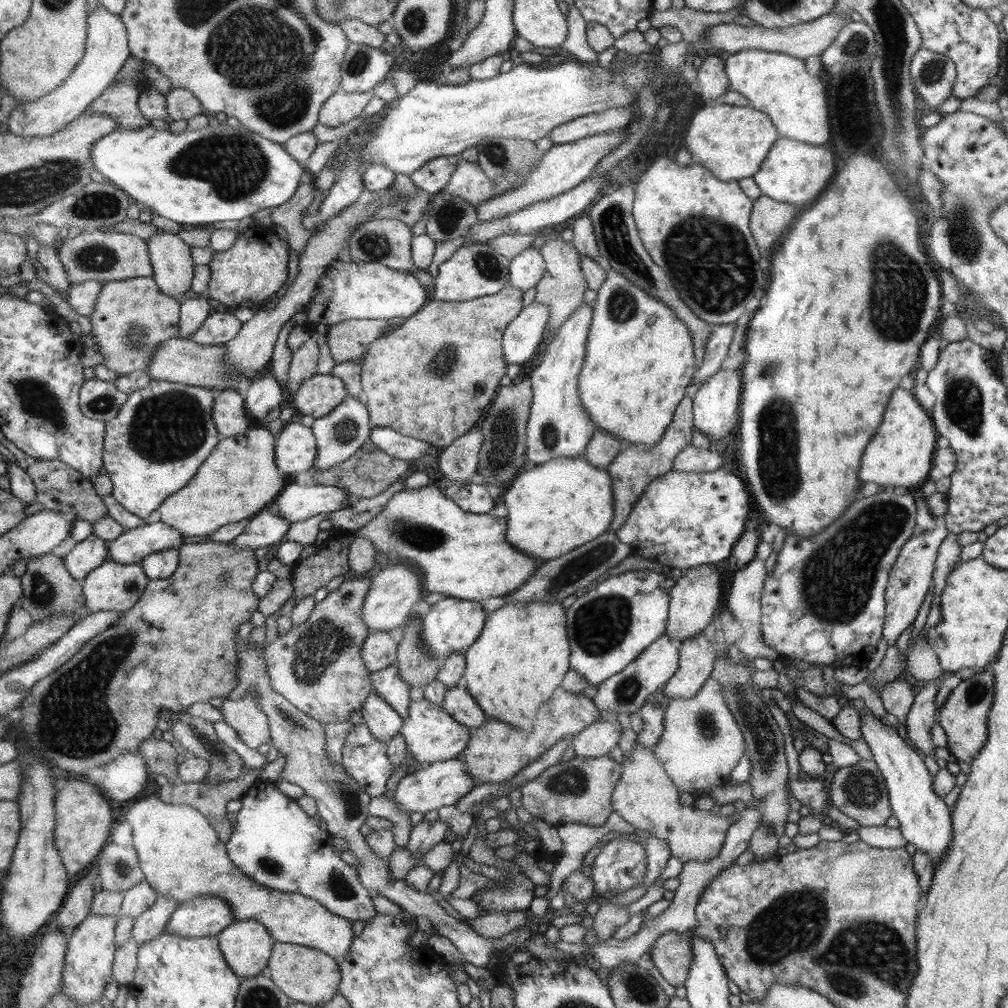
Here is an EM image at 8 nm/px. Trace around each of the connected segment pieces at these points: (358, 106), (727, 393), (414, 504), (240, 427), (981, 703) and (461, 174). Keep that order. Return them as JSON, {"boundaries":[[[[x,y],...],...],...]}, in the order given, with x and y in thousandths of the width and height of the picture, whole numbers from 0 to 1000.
{"boundaries":[[[[337,87],[319,104],[315,122],[333,127],[342,121],[347,121],[360,114],[363,103],[371,95],[370,89],[345,91]]],[[[714,366],[710,371],[700,376],[692,384],[688,385],[688,423],[706,435],[718,435],[723,430],[729,430],[733,419],[735,398],[735,372],[733,367]]],[[[423,481],[414,485],[399,485],[390,490],[382,503],[361,522],[353,526],[353,533],[369,537],[376,553],[383,555],[384,549],[393,548],[395,555],[411,561],[421,573],[422,588],[437,587],[443,592],[456,595],[482,595],[489,591],[501,592],[517,582],[524,572],[536,562],[534,554],[516,550],[514,545],[502,536],[502,514],[488,513],[485,509],[468,510],[460,508],[448,495],[442,493],[435,483]]],[[[233,386],[211,387],[210,416],[220,433],[242,431],[256,423],[243,408],[242,396]]],[[[980,666],[956,675],[948,681],[933,703],[931,716],[939,728],[939,742],[951,756],[964,757],[976,740],[980,730],[979,712],[986,695],[986,672]]],[[[458,157],[454,160],[446,181],[439,188],[442,191],[453,192],[470,204],[489,194],[488,180],[478,170],[474,161],[466,161]]]]}

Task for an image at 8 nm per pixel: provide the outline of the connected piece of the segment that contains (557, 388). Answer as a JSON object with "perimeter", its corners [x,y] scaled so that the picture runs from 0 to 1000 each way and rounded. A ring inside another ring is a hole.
{"perimeter":[[[580,299],[556,323],[542,342],[536,361],[525,371],[529,396],[523,420],[522,450],[526,458],[540,460],[561,452],[571,454],[580,449],[582,440],[591,427],[575,397],[573,374],[581,351],[581,340],[588,306]]]}

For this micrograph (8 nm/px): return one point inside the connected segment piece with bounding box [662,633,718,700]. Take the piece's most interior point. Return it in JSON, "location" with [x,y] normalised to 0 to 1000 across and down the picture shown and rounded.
{"location":[691,651]}

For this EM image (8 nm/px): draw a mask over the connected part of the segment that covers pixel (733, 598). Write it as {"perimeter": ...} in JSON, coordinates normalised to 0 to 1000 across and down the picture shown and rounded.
{"perimeter":[[[750,552],[742,560],[739,560],[734,565],[729,567],[720,603],[726,608],[727,613],[729,613],[730,617],[734,618],[734,621],[738,625],[736,632],[727,641],[744,655],[757,652],[763,656],[770,656],[774,654],[772,648],[768,644],[764,644],[764,642],[758,640],[758,632],[756,632],[755,589],[760,574],[760,559]]]}

